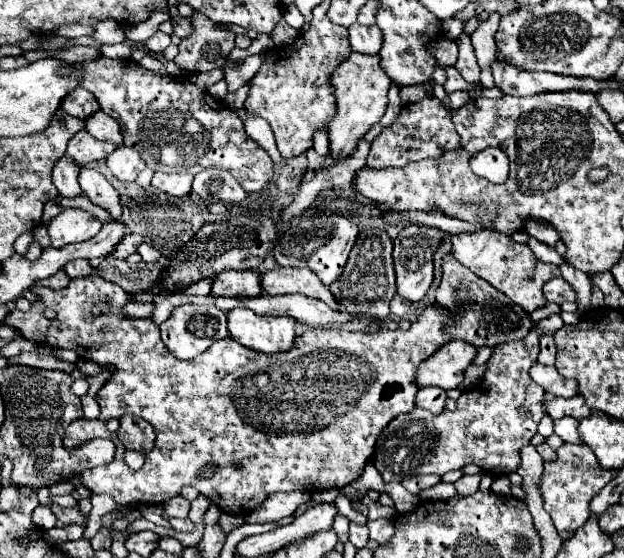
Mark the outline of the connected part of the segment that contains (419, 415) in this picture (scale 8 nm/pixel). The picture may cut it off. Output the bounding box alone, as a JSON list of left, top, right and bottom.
[373,315,563,483]

